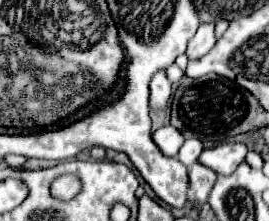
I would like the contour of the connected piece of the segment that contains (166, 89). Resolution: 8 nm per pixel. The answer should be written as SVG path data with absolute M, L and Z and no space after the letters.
M159 70L153 78L151 78L151 108L157 110L157 108L163 108L167 104L171 96L171 82L165 74L165 70Z

